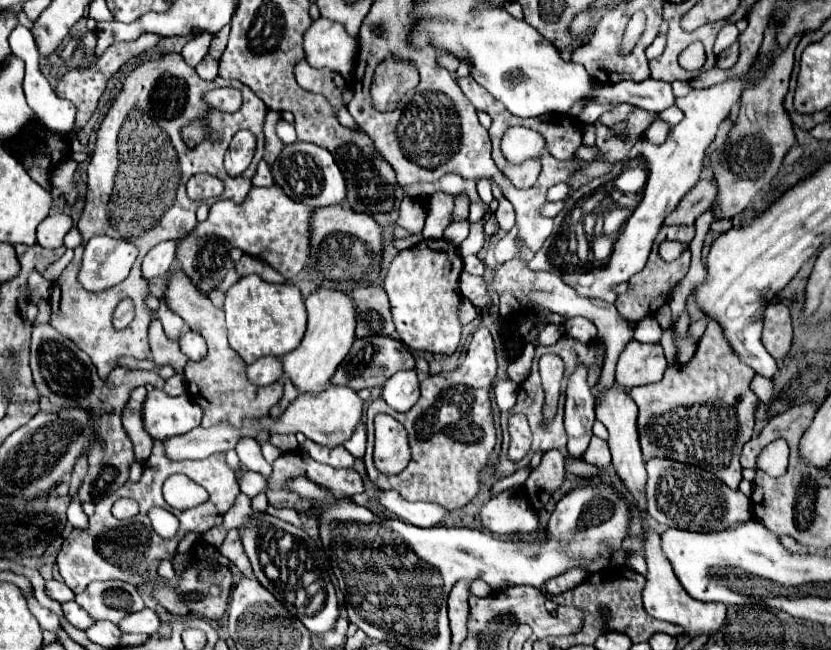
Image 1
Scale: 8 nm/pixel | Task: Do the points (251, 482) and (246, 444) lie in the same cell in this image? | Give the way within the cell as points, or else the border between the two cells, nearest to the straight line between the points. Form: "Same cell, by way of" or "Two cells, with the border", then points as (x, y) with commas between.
Two cells, with the border (243, 470), (254, 471), (255, 473), (259, 473), (259, 475), (262, 475), (266, 480), (268, 480)

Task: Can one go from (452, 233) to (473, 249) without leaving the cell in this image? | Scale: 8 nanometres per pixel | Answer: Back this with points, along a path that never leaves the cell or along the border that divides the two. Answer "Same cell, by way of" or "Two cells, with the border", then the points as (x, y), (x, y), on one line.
Two cells, with the border (458, 247), (459, 245), (461, 245), (461, 243), (463, 243), (463, 241), (465, 241), (465, 239), (467, 239), (467, 235), (469, 235), (470, 222)

